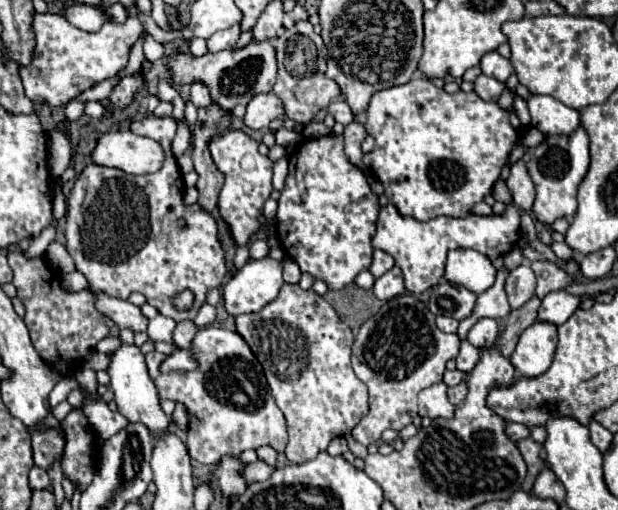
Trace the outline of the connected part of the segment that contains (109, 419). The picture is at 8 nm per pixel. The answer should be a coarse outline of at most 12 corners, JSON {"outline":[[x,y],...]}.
{"outline":[[84,400],[95,434],[104,440],[128,426],[122,414],[110,412],[102,400]]}

